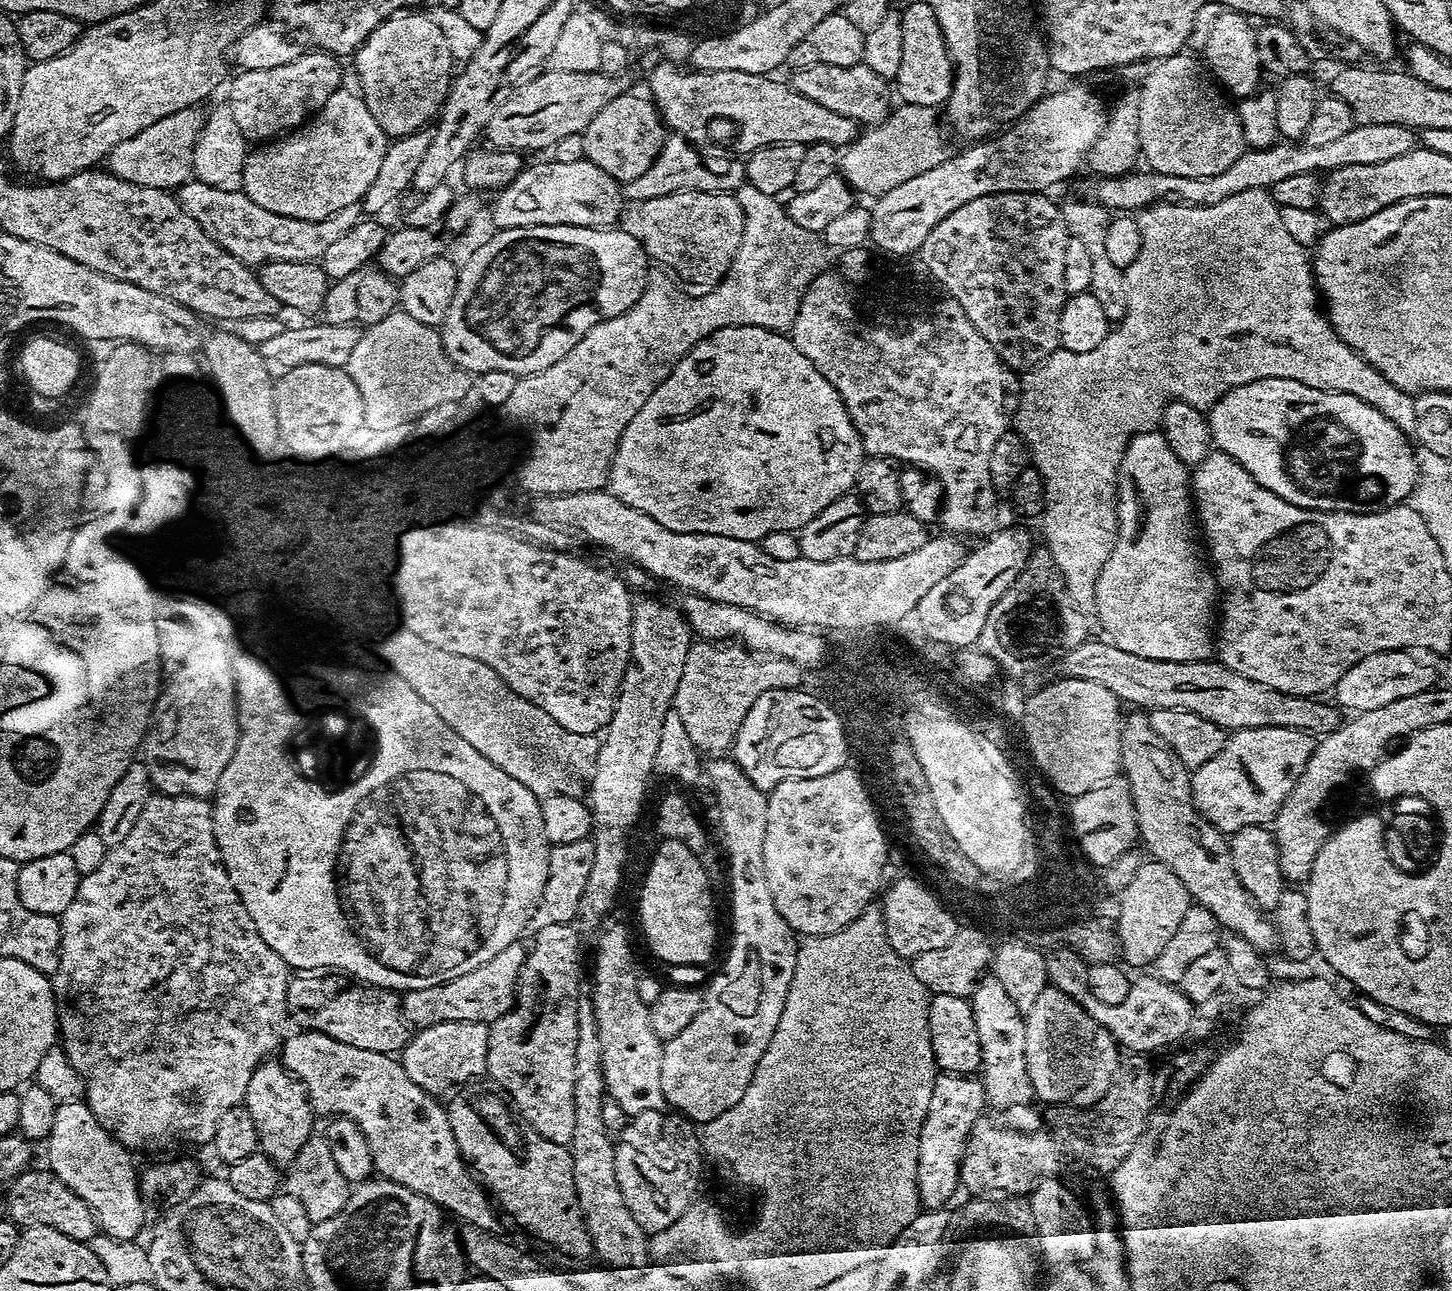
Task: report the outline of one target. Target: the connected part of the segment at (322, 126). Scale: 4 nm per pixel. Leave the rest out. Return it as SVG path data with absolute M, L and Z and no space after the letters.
M337 88L320 111L299 128L257 147L257 152L249 151L242 173L244 195L274 214L299 220L330 218L330 214L363 201L390 140L372 119L363 99L346 88Z

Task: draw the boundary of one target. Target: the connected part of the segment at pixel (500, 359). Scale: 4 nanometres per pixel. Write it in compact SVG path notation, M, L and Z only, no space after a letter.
M547 224L546 226L526 226L525 228L501 228L489 238L485 244L480 244L472 252L472 257L458 268L456 277L456 289L454 298L450 298L450 306L444 314L444 322L439 325L438 331L441 342L444 344L445 354L458 367L471 374L479 374L486 370L506 370L515 376L532 376L536 372L546 370L546 366L554 366L554 362L562 362L594 326L598 326L604 320L618 318L618 314L628 312L644 292L650 282L648 267L650 261L640 246L639 240L631 231L619 232L619 227L611 228L583 228L582 226L570 226L569 224Z

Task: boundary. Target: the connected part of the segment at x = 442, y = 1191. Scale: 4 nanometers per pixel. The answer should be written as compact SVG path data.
M296 1030L293 1033L289 1040L287 1037L283 1041L278 1060L284 1065L285 1072L299 1081L313 1113L320 1115L321 1112L324 1118L353 1120L370 1146L375 1171L383 1179L398 1182L427 1200L434 1201L445 1213L453 1212L458 1219L465 1220L462 1221L465 1225L480 1228L484 1232L492 1232L496 1228L497 1209L484 1185L464 1163L464 1157L458 1150L458 1142L448 1121L445 1105L440 1105L436 1101L439 1099L433 1093L414 1086L399 1059L393 1058L387 1052L358 1050L358 1046L346 1046L346 1042L338 1042L317 1032Z

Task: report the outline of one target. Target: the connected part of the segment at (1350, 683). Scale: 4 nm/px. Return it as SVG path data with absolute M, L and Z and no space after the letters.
M1411 651L1375 652L1362 662L1350 666L1342 678L1338 678L1334 689L1335 703L1349 713L1359 714L1378 710L1381 706L1390 706L1390 702L1398 702L1398 698L1410 698L1410 694L1422 694L1433 687L1432 668L1419 660L1419 655Z

